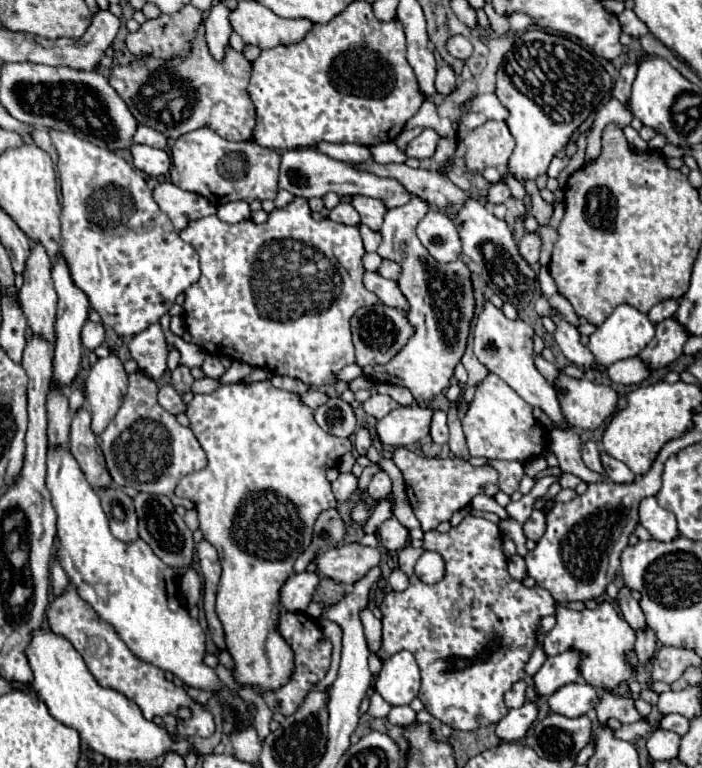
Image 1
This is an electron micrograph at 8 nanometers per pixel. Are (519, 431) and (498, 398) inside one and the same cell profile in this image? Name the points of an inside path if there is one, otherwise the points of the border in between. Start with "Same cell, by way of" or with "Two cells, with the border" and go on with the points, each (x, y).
Same cell, by way of (504, 415)

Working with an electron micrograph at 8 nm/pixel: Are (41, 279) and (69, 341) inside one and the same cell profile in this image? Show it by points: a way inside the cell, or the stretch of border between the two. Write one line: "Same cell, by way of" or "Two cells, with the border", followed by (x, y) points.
Two cells, with the border (53, 260), (51, 274), (52, 279), (54, 280), (54, 287), (57, 291), (58, 296), (55, 322), (56, 338), (53, 346)

